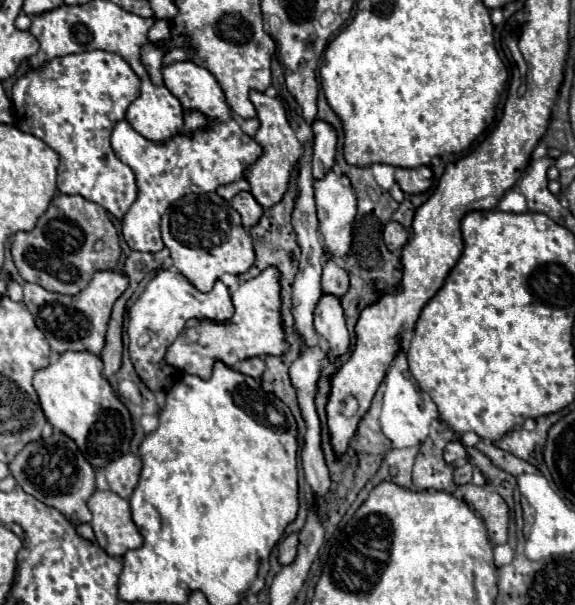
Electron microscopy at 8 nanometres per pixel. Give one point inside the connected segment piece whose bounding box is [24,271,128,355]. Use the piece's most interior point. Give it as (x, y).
(78, 323)

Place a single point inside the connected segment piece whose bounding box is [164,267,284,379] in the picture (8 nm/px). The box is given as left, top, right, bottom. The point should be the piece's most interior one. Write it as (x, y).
(254, 329)

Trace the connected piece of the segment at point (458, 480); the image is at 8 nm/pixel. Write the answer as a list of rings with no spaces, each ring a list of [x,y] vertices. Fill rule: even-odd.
[[[462,463],[454,469],[454,483],[456,485],[466,485],[472,479],[472,465],[470,463]]]

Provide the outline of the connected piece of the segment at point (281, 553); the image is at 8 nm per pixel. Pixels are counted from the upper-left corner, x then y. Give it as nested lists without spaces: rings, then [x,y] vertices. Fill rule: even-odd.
[[[296,535],[284,537],[284,541],[278,547],[278,563],[288,565],[296,557]]]

